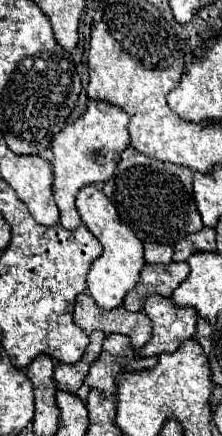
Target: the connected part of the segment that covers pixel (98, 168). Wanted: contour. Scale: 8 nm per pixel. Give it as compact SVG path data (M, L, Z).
M88 99L86 111L82 117L78 117L74 123L66 125L56 137L52 137L52 193L56 199L56 205L60 209L60 225L66 229L76 229L80 225L80 215L76 211L74 199L80 187L90 183L102 183L108 181L114 175L114 169L120 161L122 151L130 145L128 135L128 113L108 101L96 101Z

